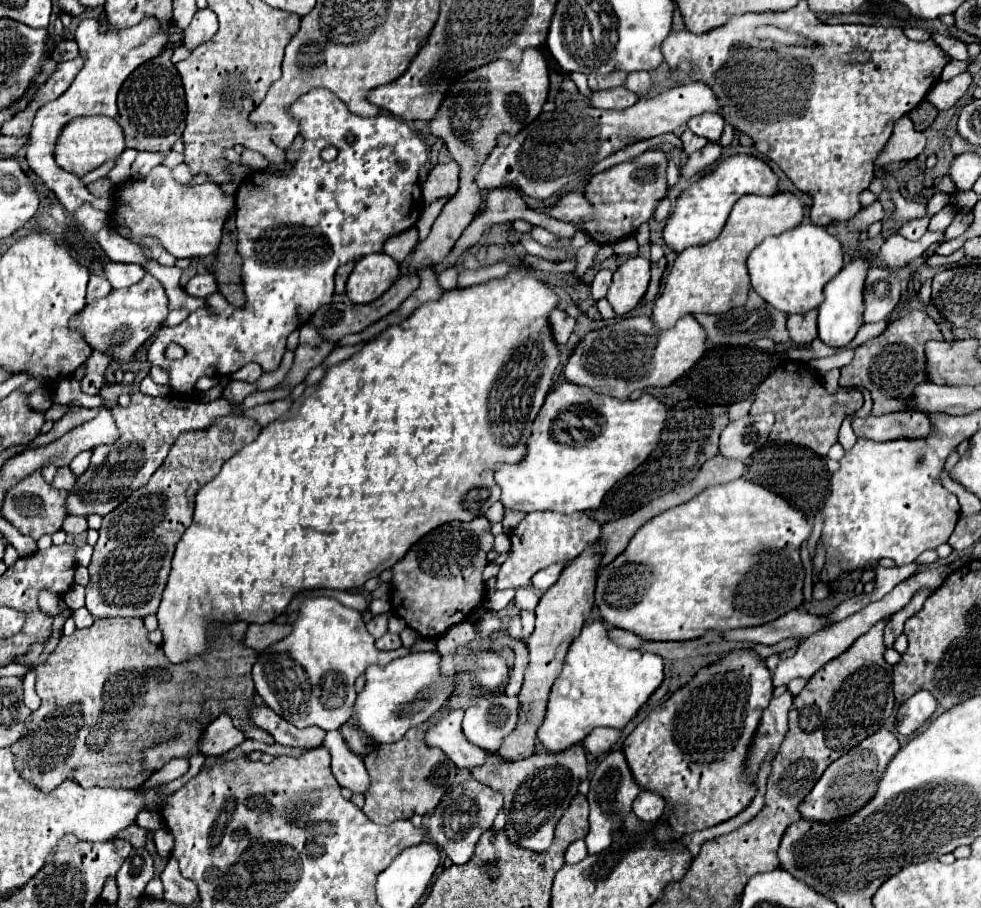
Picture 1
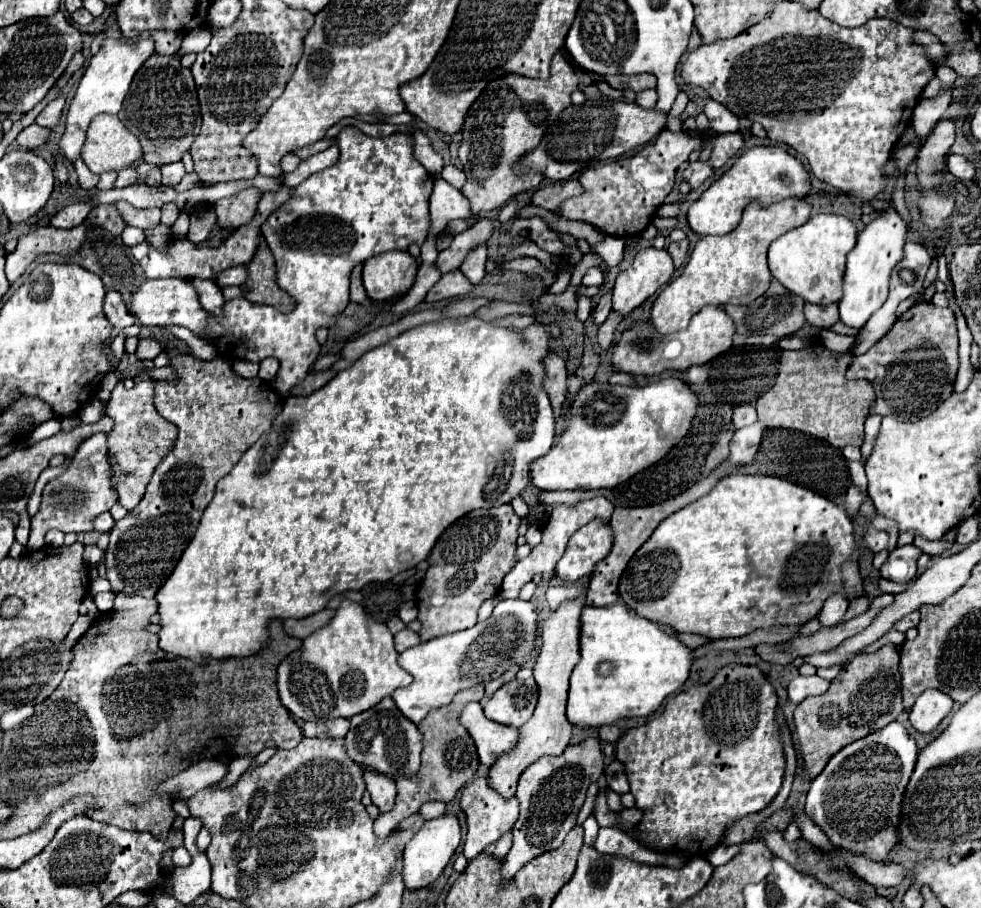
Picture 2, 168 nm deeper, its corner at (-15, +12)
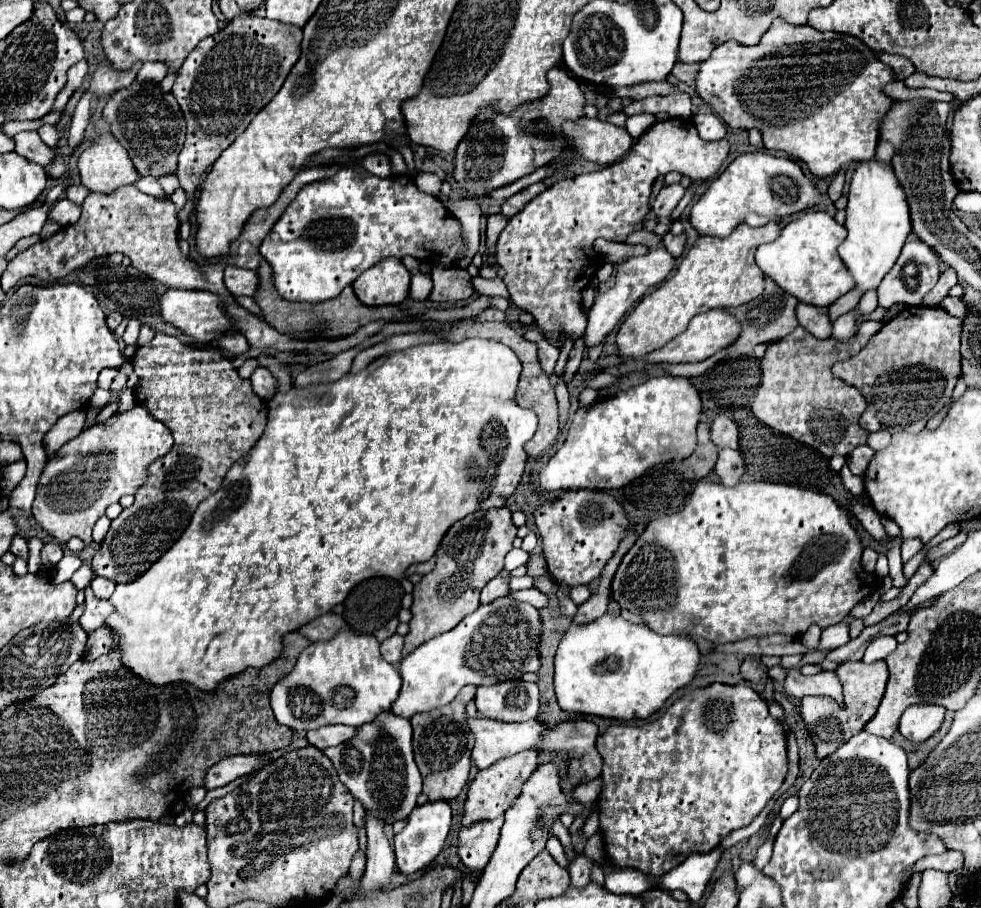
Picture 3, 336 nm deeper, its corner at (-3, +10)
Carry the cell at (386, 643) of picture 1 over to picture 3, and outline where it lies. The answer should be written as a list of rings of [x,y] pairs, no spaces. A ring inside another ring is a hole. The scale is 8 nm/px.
[[[393,634],[385,642],[381,642],[381,656],[389,664],[399,664],[401,660],[401,650],[403,650],[403,638],[399,634]]]

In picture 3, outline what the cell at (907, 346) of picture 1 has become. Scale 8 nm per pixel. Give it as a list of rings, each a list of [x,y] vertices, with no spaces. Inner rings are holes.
[[[929,306],[905,308],[899,316],[883,324],[883,328],[875,336],[871,336],[871,340],[859,354],[843,362],[837,362],[833,366],[833,374],[837,378],[855,386],[865,396],[867,410],[861,416],[861,426],[867,432],[905,430],[915,434],[925,428],[927,420],[933,418],[947,404],[961,374],[961,354],[959,354],[961,330],[963,330],[963,320],[951,316],[943,308],[929,308]]]

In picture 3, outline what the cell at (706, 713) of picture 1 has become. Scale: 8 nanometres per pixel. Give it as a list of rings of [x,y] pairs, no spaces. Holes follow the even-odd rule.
[[[711,684],[707,688],[697,688],[685,694],[681,700],[673,702],[673,706],[659,720],[647,726],[609,726],[597,738],[597,750],[603,758],[603,772],[601,772],[603,790],[597,800],[597,812],[599,812],[599,830],[605,844],[605,860],[617,868],[633,868],[643,872],[653,884],[657,884],[661,876],[665,876],[671,868],[679,866],[693,852],[711,852],[727,834],[731,834],[741,826],[747,826],[767,806],[771,796],[781,788],[787,774],[787,738],[783,724],[779,720],[773,720],[773,716],[767,710],[767,702],[753,688],[745,684],[735,684],[735,686]]]

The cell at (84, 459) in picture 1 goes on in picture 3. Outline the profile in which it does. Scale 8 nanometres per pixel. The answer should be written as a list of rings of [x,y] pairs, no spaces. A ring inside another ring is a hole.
[[[141,404],[115,414],[101,424],[93,424],[75,440],[67,442],[49,460],[57,462],[57,466],[47,466],[43,470],[33,502],[33,516],[37,524],[61,544],[65,544],[73,536],[81,538],[85,544],[91,544],[91,530],[95,522],[105,514],[107,506],[119,502],[119,498],[125,494],[135,494],[137,488],[145,484],[149,464],[165,456],[171,448],[171,430],[155,420],[151,414],[147,414],[147,408]]]

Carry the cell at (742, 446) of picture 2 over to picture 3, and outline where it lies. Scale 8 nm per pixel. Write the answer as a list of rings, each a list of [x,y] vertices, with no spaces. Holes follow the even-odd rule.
[[[725,448],[719,452],[719,460],[715,464],[715,472],[721,478],[723,486],[735,486],[743,476],[743,456],[739,450]]]

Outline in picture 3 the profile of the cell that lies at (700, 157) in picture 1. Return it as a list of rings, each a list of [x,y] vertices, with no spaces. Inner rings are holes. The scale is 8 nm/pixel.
[[[671,184],[671,186],[665,186],[659,196],[655,198],[651,210],[655,212],[657,216],[657,224],[653,228],[655,234],[667,234],[669,232],[669,226],[671,226],[671,212],[673,208],[679,204],[679,200],[683,198],[683,192],[685,188],[681,184]]]

